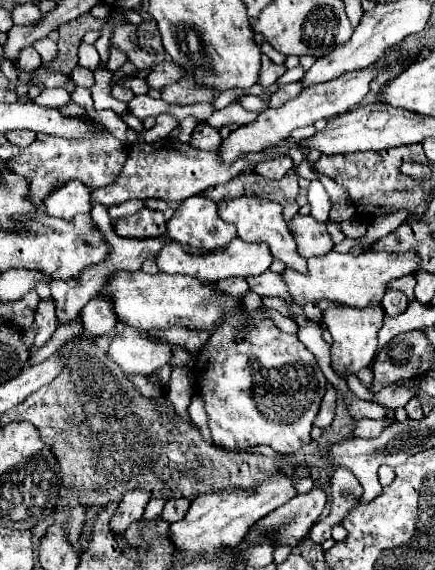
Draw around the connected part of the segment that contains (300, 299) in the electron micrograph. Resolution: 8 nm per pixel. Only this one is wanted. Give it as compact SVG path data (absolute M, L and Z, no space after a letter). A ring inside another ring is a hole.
M363 251L359 255L353 253L327 253L323 259L309 259L309 273L301 275L293 269L285 269L281 273L289 295L295 305L305 307L307 303L317 303L321 299L329 299L341 305L351 307L367 307L371 301L381 301L385 287L391 279L411 275L419 267L417 255L413 251L407 253L375 253Z

